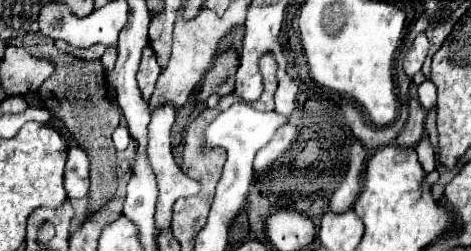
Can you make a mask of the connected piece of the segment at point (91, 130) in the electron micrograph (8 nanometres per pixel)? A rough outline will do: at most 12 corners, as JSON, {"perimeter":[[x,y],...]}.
{"perimeter":[[57,59],[41,99],[55,107],[91,161],[91,209],[117,189],[101,61]]}

